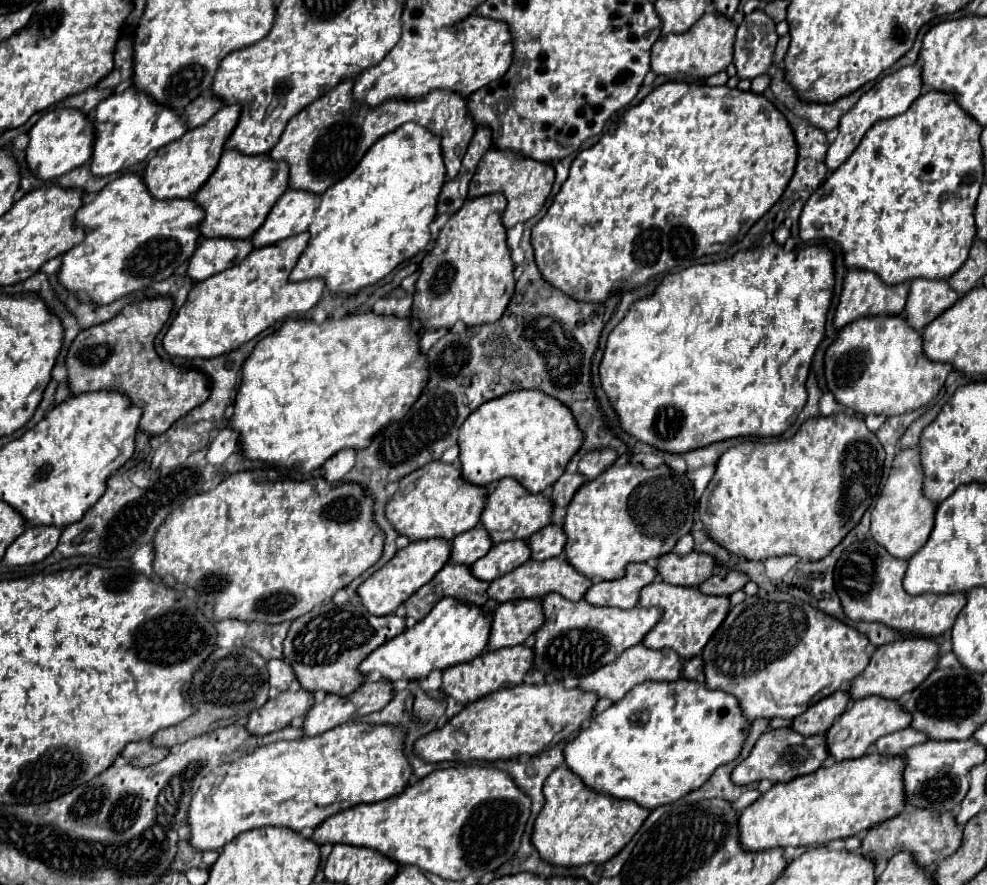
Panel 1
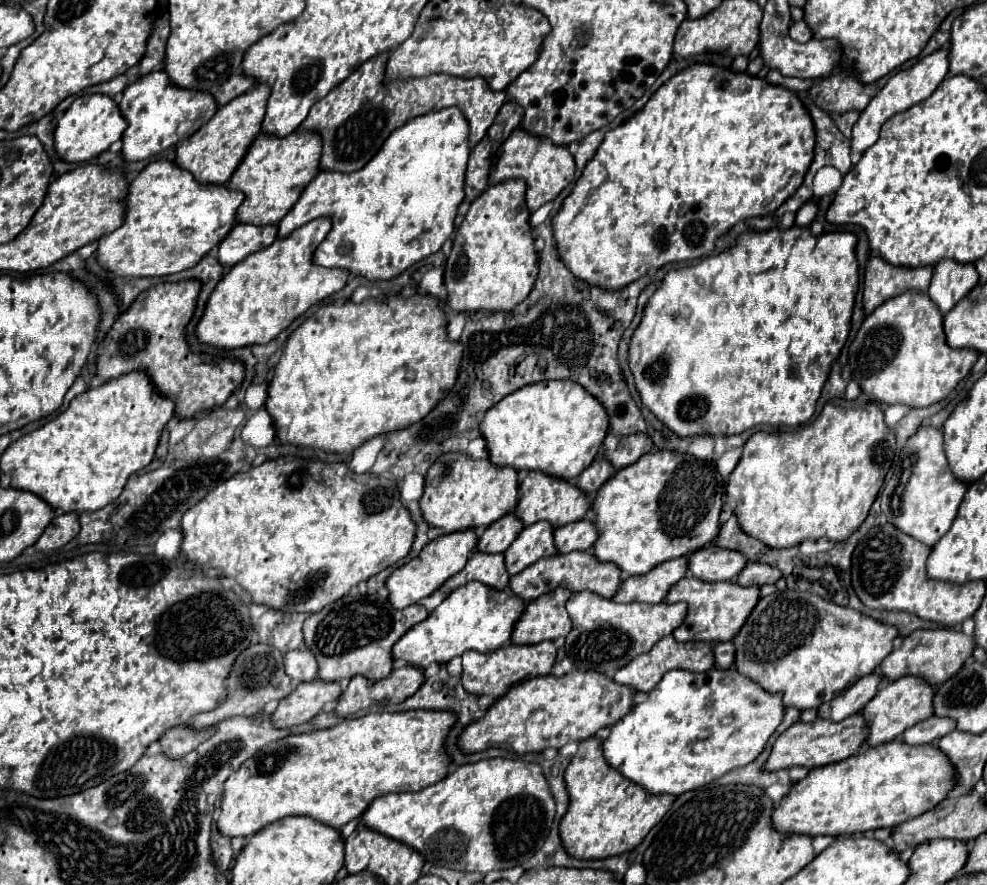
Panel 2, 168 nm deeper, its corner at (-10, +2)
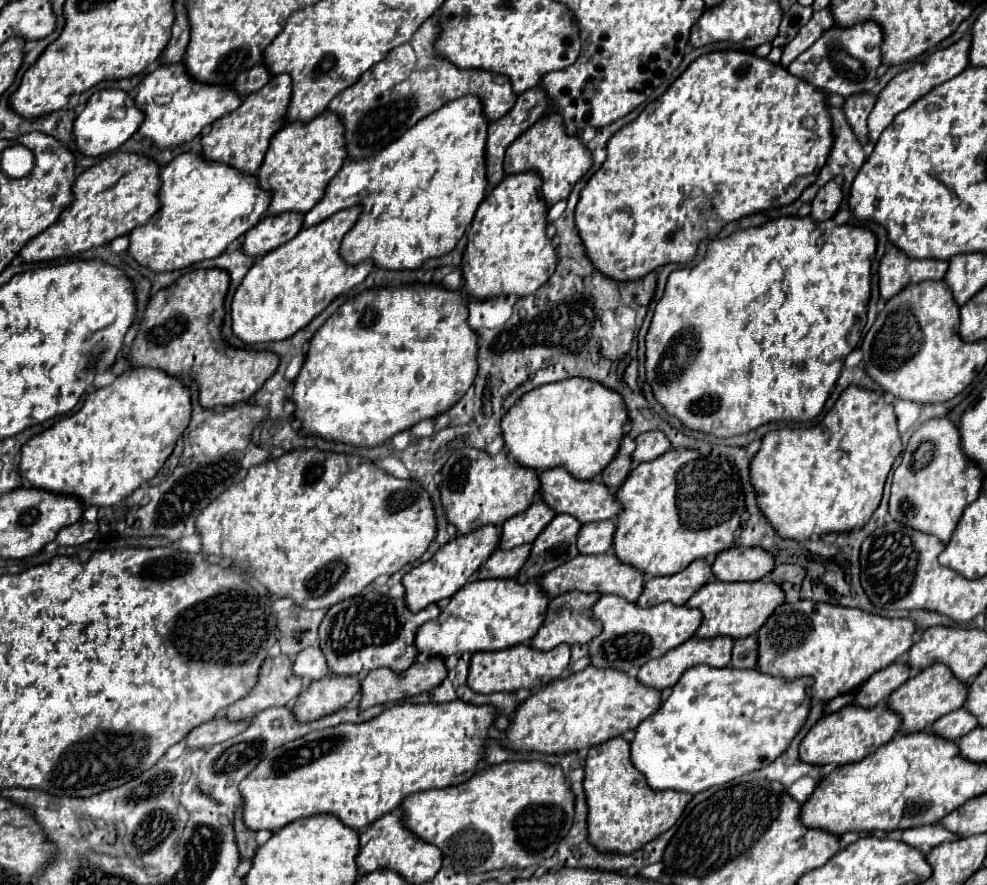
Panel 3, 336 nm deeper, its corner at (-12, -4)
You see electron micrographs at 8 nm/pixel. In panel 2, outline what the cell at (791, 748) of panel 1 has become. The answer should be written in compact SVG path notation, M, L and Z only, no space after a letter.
M854 714L842 722L830 722L816 718L810 724L796 722L792 724L784 734L778 736L778 740L772 746L770 758L764 764L766 772L782 770L782 768L792 768L792 766L804 766L804 768L816 768L816 766L826 766L832 762L840 762L860 750L860 746L866 740L866 724L860 714Z

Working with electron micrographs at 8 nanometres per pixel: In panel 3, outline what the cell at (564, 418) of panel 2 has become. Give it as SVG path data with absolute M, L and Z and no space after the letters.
M574 376L568 380L538 386L532 392L524 394L504 416L502 434L506 440L508 454L516 462L522 462L522 466L528 466L534 470L562 466L570 474L574 474L578 480L592 480L598 474L602 474L602 470L614 460L614 456L620 448L620 442L624 438L626 422L628 422L628 412L626 412L626 404L624 404L620 392L616 392L600 382Z

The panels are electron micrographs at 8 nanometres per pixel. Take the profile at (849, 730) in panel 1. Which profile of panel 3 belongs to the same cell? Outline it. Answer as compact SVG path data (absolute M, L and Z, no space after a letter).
M932 664L924 670L920 670L910 680L906 680L898 690L894 690L888 698L888 706L902 716L904 732L920 732L920 730L926 730L928 726L932 726L940 716L962 708L964 698L966 698L966 684L956 680L948 666Z

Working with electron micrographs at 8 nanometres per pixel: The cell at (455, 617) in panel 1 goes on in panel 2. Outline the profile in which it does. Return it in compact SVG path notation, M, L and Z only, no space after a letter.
M468 582L456 588L426 620L410 628L392 648L394 660L402 658L416 668L428 668L430 664L448 664L452 658L462 656L468 650L494 652L510 642L514 622L524 612L524 602L510 594L510 590L492 590L480 582Z

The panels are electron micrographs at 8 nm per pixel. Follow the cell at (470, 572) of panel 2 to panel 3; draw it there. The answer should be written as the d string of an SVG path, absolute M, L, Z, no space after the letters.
M524 544L510 550L498 548L480 568L476 578L514 578L524 566L524 562L528 560L530 550L532 550L532 544Z

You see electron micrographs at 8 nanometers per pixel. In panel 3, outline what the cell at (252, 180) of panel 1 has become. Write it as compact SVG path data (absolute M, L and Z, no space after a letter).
M324 110L310 122L290 122L270 142L264 164L258 170L258 180L264 190L272 190L268 212L280 214L296 210L306 214L320 202L328 182L338 174L348 158L344 142L344 124L332 110Z

